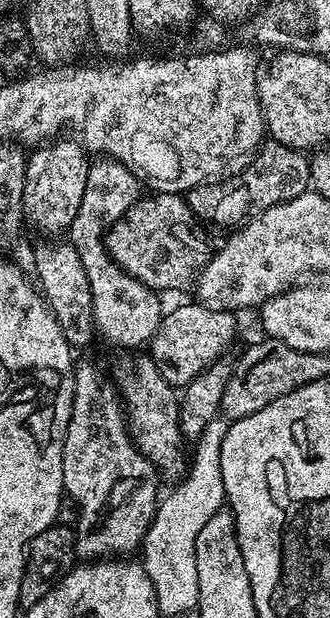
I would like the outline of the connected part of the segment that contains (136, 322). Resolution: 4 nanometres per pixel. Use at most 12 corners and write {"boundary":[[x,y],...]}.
{"boundary":[[117,160],[88,165],[66,236],[90,282],[96,331],[149,343],[161,297],[113,262],[104,238],[141,199]]}

